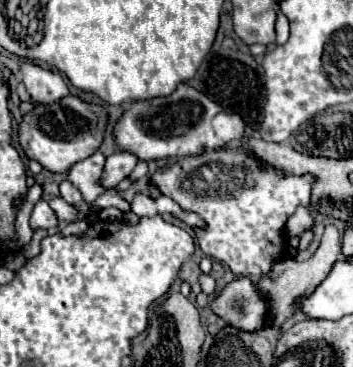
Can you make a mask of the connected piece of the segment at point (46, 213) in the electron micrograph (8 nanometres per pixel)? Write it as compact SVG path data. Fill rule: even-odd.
M39 200L39 202L33 206L33 212L31 212L31 228L33 228L33 230L37 230L37 228L45 228L45 230L57 228L57 216L55 216L55 212L49 208L47 200Z

